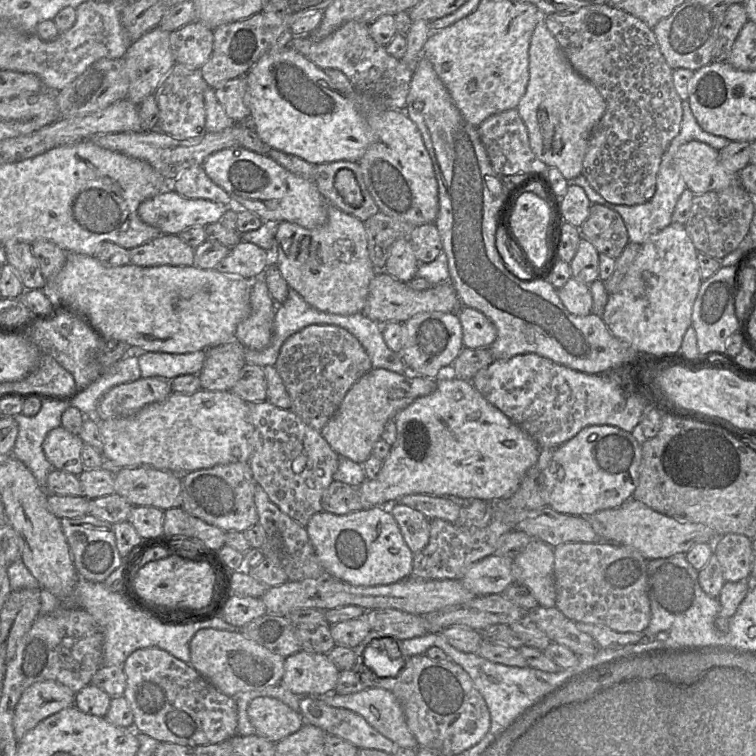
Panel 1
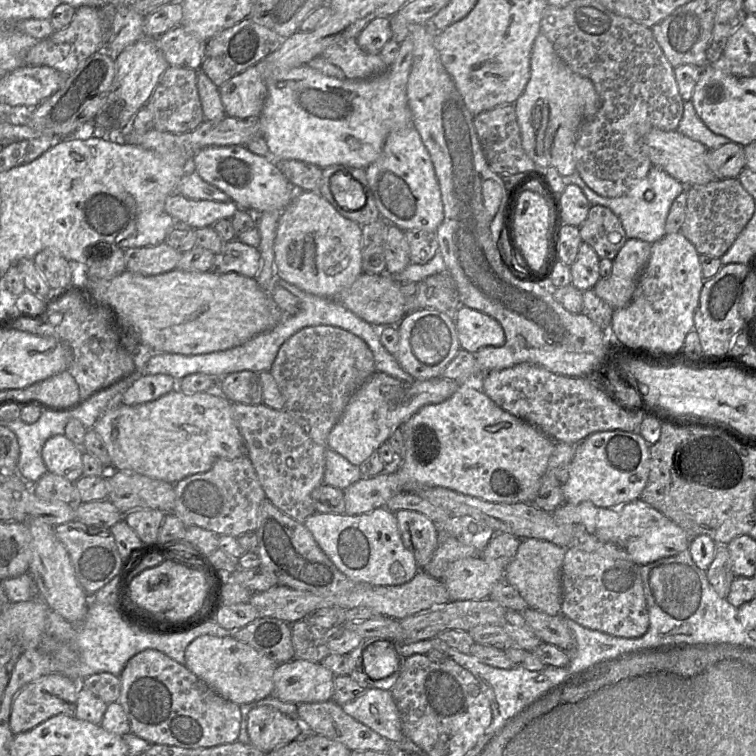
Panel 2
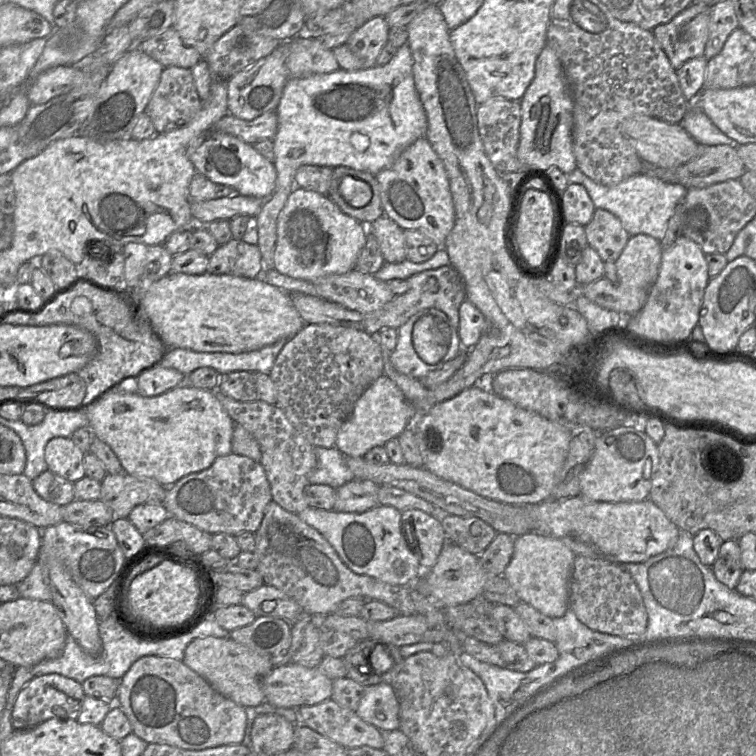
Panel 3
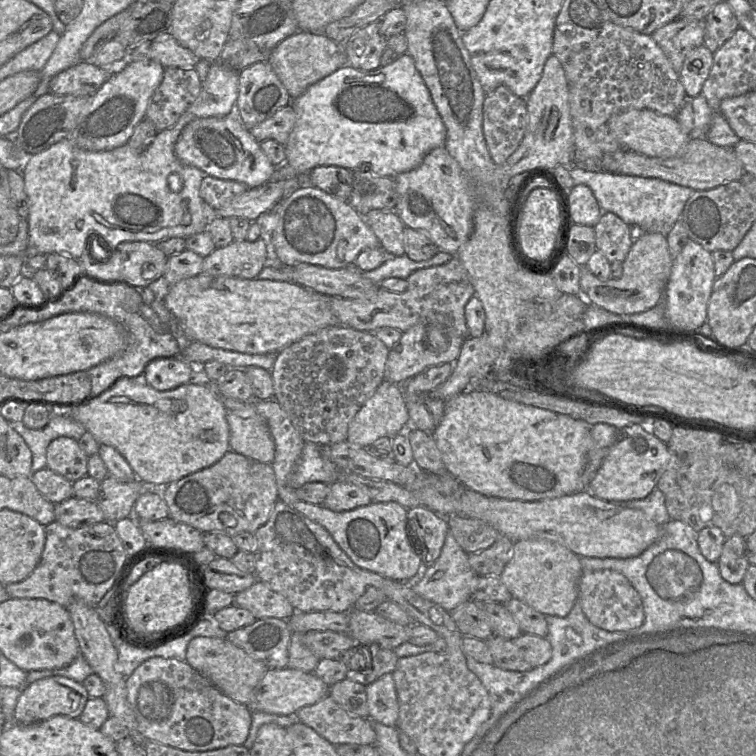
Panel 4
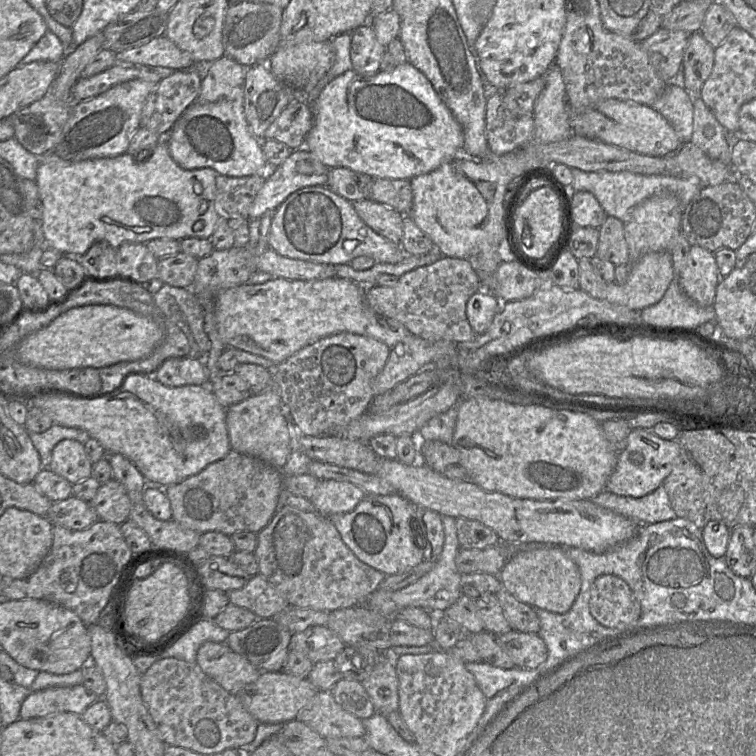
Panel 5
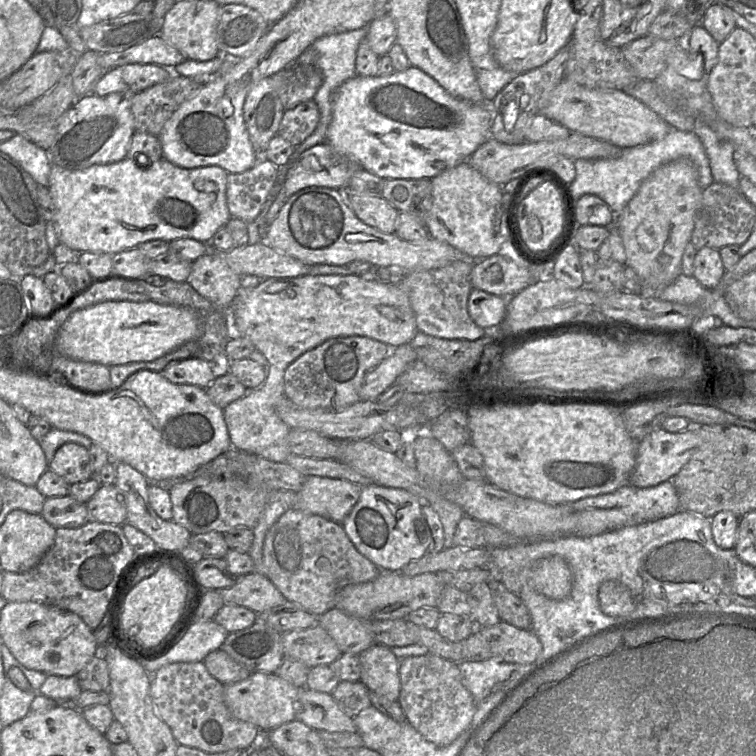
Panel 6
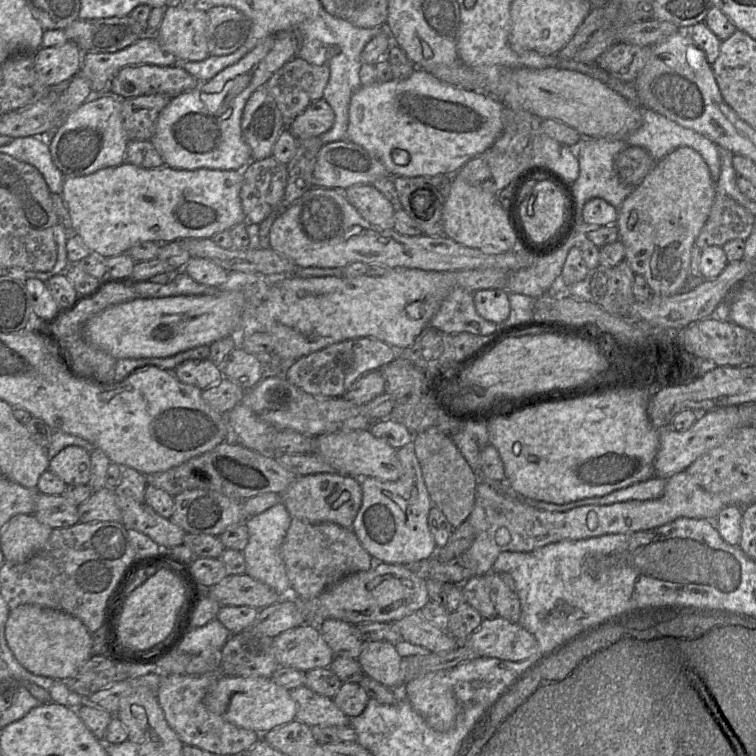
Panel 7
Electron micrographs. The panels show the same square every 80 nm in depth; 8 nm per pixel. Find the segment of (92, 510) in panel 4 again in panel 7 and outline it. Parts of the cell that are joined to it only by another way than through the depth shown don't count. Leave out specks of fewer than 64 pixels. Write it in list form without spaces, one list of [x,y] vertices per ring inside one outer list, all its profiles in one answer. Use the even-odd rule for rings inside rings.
[[[37,493],[34,516],[52,529],[70,527],[79,522],[78,506],[63,495]]]

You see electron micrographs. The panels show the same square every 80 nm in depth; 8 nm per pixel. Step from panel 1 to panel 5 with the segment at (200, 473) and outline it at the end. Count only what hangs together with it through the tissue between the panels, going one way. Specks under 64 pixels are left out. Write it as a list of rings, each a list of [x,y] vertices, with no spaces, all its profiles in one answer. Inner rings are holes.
[[[230,450],[224,458],[211,463],[198,474],[164,489],[170,500],[172,519],[176,522],[199,534],[215,531],[231,536],[238,531],[258,533],[267,526],[276,513],[282,488],[279,469],[255,457]]]

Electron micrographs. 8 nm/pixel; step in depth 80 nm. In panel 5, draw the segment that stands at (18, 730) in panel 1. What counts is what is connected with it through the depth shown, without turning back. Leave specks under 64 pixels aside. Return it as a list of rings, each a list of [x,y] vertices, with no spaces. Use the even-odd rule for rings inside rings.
[[[83,684],[32,691],[20,708],[20,719],[44,717],[57,712],[82,715],[99,697]]]

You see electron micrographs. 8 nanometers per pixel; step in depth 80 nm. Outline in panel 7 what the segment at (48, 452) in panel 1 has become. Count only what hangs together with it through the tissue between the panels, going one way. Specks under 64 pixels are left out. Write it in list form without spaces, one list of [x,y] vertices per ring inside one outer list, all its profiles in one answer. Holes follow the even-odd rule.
[[[67,446],[50,459],[48,471],[66,485],[87,485],[90,480],[90,454],[80,446]]]

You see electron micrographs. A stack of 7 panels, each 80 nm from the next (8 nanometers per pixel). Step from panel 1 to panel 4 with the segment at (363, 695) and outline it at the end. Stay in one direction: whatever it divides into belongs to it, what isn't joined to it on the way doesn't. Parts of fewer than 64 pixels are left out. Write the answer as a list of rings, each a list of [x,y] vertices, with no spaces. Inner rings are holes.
[[[392,673],[381,676],[366,687],[368,718],[386,726],[396,727],[399,702]]]

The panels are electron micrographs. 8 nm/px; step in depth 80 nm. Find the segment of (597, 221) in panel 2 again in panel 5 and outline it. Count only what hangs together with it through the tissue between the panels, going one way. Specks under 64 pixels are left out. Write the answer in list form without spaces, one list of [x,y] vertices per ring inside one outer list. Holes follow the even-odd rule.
[[[607,216],[599,228],[599,241],[596,255],[612,262],[616,267],[631,263],[628,244],[624,235],[624,222]]]

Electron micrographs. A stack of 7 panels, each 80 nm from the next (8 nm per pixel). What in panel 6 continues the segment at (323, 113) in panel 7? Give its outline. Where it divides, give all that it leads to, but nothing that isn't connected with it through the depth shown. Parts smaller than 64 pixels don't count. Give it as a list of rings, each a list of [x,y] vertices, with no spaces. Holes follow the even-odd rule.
[[[315,101],[303,102],[294,109],[285,110],[277,135],[297,147],[313,134],[319,119]]]

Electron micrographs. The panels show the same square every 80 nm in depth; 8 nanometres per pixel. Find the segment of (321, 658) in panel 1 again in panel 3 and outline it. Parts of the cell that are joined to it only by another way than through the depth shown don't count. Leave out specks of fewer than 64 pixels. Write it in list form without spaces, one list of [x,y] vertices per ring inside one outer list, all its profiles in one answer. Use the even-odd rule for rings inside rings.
[[[289,662],[275,666],[263,680],[265,701],[274,707],[296,708],[328,700],[333,680],[318,668]]]

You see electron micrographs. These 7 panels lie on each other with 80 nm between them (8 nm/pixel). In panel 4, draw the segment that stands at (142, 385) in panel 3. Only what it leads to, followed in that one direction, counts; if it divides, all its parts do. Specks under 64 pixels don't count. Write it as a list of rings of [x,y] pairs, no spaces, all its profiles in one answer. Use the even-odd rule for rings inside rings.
[[[181,356],[152,360],[144,369],[145,382],[158,391],[174,389],[191,382],[195,365]]]

